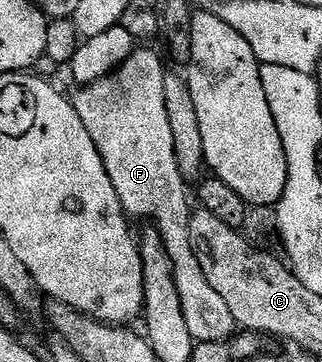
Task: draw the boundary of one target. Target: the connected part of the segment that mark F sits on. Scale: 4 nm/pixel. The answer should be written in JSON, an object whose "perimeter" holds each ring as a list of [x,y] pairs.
{"perimeter":[[[135,48],[134,54],[116,73],[109,73],[91,85],[81,86],[77,90],[78,94],[73,94],[72,104],[76,115],[80,115],[80,123],[84,123],[88,135],[92,135],[96,151],[100,151],[104,171],[108,171],[108,179],[112,179],[112,187],[116,187],[116,195],[127,218],[143,217],[143,222],[153,223],[160,231],[164,247],[172,259],[176,287],[180,291],[180,304],[184,307],[184,323],[188,323],[188,331],[195,342],[229,342],[235,336],[236,324],[219,292],[204,277],[189,235],[192,206],[186,198],[188,181],[180,175],[180,167],[176,167],[172,127],[168,123],[168,111],[164,108],[164,79],[167,72],[167,66],[162,66],[161,59],[152,50]]]}

